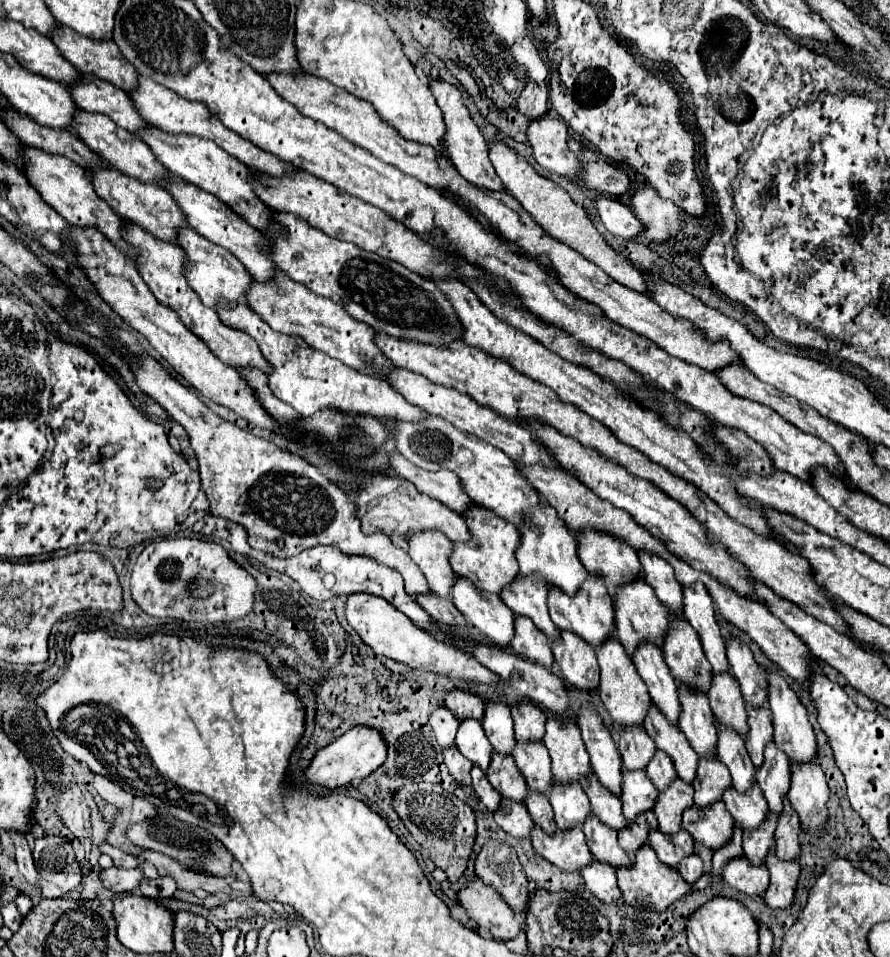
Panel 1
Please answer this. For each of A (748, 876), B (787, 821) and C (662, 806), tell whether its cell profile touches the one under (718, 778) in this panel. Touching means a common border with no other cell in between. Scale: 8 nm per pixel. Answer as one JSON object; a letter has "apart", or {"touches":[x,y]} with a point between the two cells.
{"A":"apart","B":"apart","C":{"touches":[693,793]}}

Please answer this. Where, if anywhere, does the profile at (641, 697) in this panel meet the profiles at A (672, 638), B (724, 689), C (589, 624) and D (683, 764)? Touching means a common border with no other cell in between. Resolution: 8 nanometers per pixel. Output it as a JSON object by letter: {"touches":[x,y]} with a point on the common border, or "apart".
{"A":"apart","B":"apart","C":{"touches":[605,642]},"D":{"touches":[647,716]}}

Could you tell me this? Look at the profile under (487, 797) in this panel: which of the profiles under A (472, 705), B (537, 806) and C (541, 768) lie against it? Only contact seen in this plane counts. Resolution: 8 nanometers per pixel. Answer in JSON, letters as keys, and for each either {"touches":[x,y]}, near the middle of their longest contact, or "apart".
{"A":"apart","B":"apart","C":"apart"}

